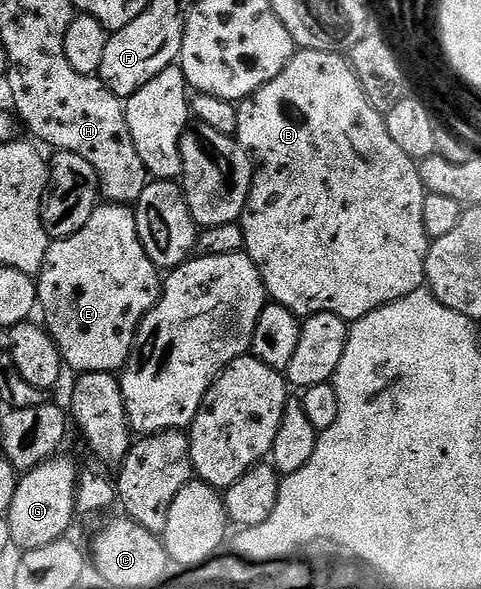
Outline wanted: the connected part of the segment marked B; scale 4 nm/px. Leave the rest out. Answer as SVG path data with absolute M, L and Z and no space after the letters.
M300 49L292 54L290 63L286 63L277 77L270 79L270 83L266 83L245 101L239 102L236 114L238 127L234 136L254 162L248 202L238 223L244 228L244 248L248 257L258 267L264 280L264 290L275 304L286 307L301 319L313 317L315 313L329 313L351 323L361 321L370 315L370 311L394 303L425 284L424 272L430 238L426 223L422 223L422 203L426 190L420 179L420 170L417 162L408 157L406 151L398 147L398 143L394 143L385 114L376 110L370 99L366 99L362 83L352 70L352 62L344 53Z

